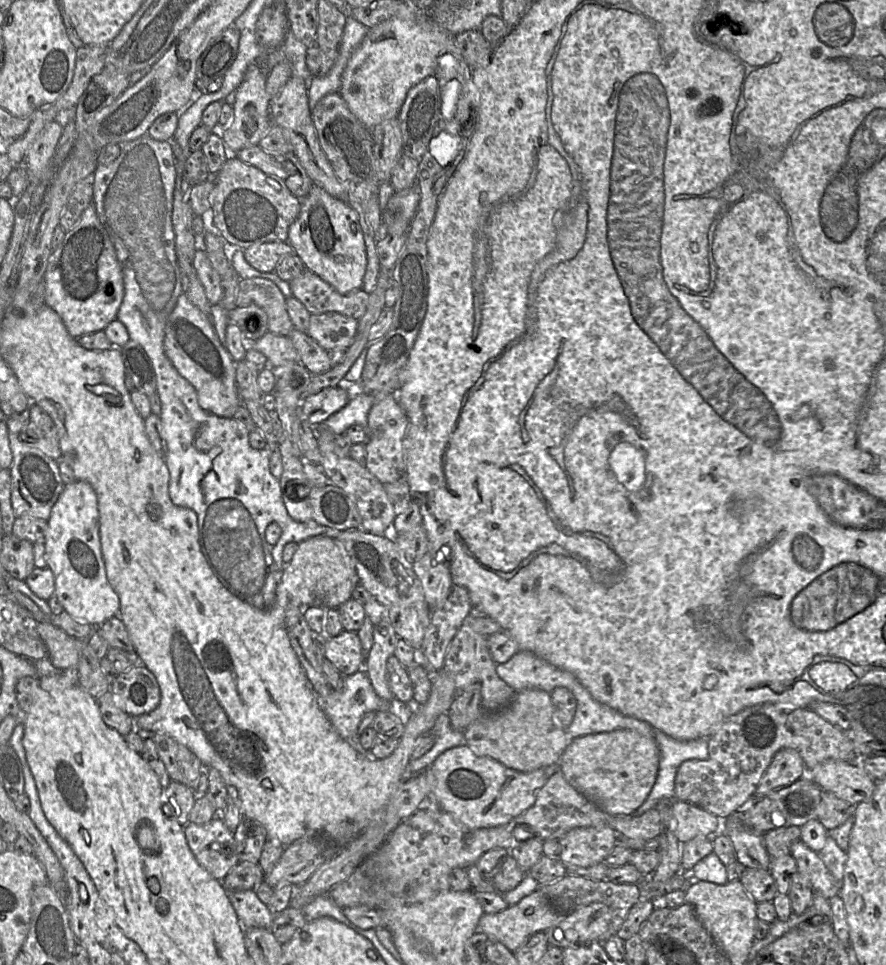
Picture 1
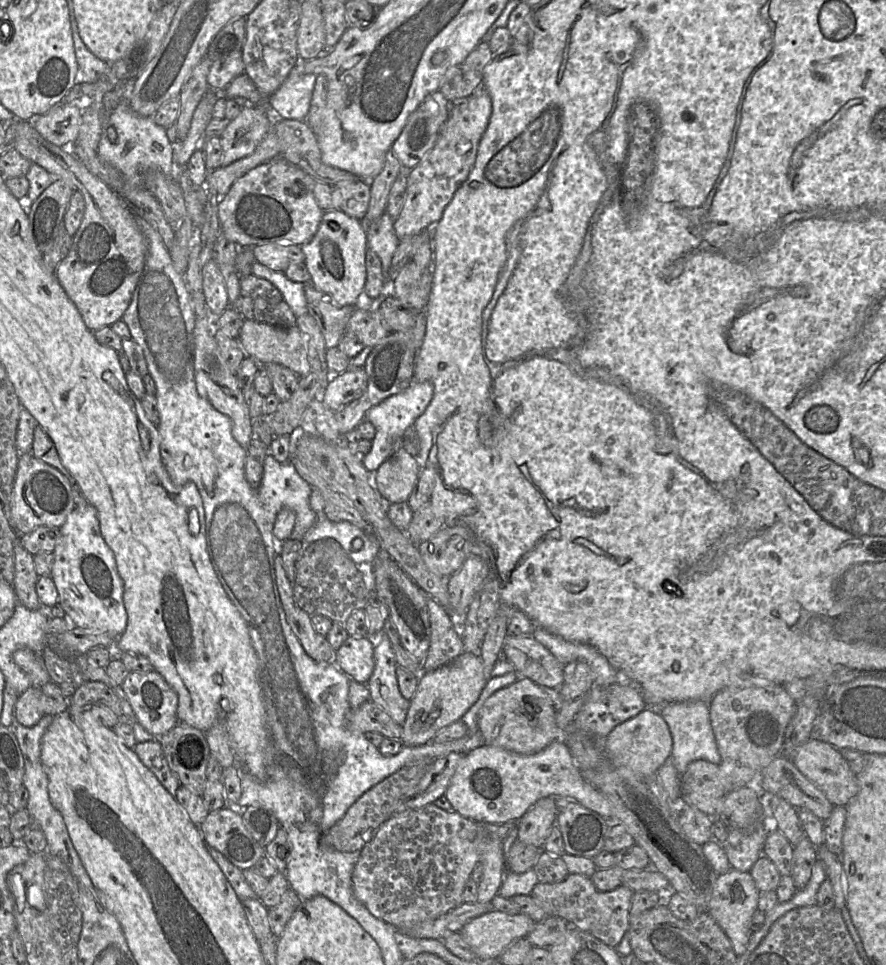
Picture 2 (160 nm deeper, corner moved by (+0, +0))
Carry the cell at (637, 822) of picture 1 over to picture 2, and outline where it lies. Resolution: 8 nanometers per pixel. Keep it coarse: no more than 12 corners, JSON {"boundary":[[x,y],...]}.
{"boundary":[[559,738],[523,755],[464,754],[444,795],[476,822],[520,820],[572,799],[610,821],[609,800]]}

